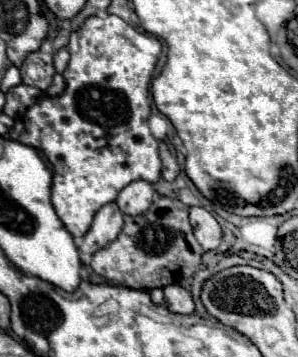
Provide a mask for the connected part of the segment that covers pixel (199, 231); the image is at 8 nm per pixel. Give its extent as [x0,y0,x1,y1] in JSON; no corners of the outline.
[189,208,221,252]

